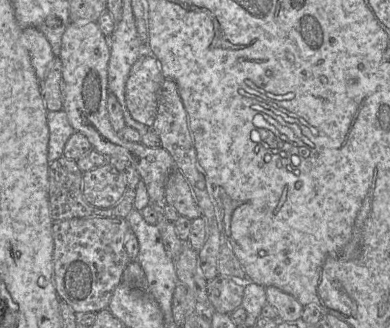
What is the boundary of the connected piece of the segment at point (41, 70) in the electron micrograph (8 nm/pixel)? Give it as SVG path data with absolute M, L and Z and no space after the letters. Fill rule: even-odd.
M24 27L21 32L21 43L29 51L32 66L39 82L41 82L49 70L49 65L55 58L49 41L40 30L33 27Z

